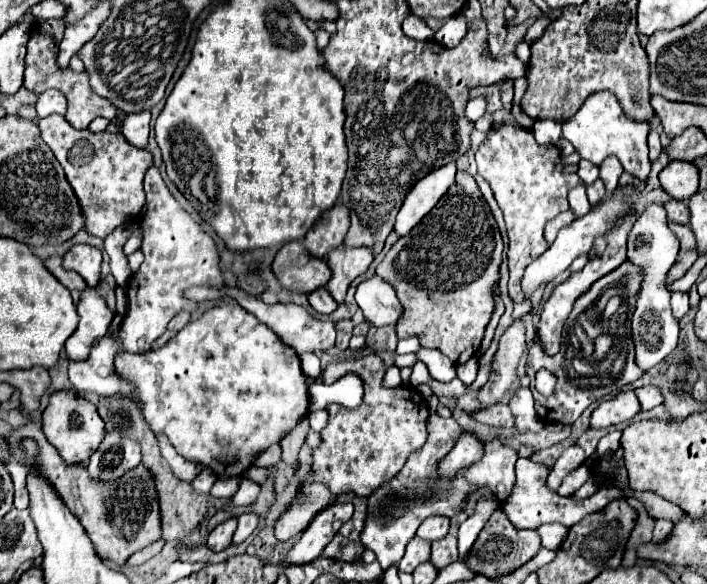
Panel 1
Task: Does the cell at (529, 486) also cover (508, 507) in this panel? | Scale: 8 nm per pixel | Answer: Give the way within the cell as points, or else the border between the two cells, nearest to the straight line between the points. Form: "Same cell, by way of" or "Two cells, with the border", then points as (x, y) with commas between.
Same cell, by way of (525, 501)

